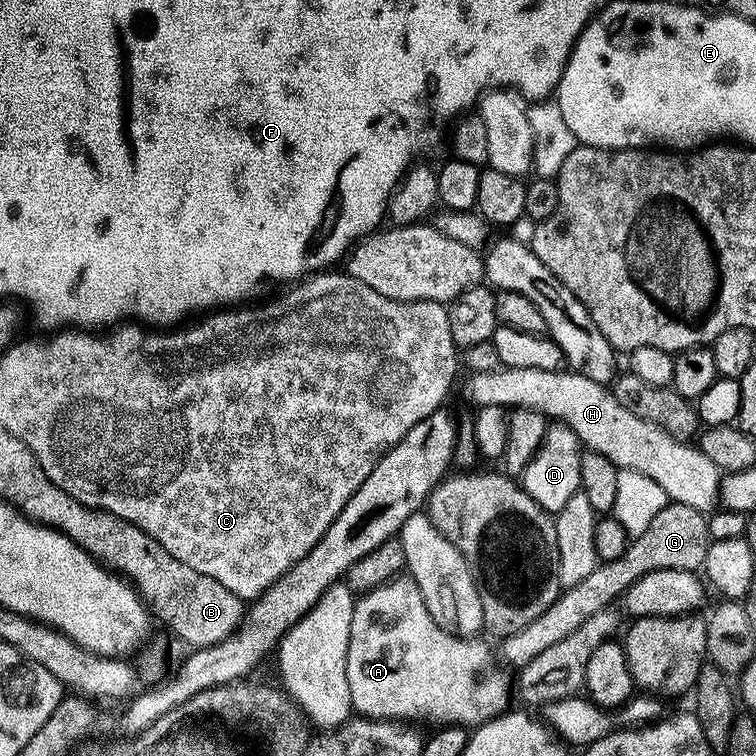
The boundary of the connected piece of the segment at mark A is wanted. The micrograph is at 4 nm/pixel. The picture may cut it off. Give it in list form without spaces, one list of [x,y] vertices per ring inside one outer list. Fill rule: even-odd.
[[[401,574],[363,593],[352,605],[346,682],[350,682],[353,709],[361,717],[401,722],[440,720],[436,722],[459,722],[464,726],[472,726],[489,717],[499,716],[509,711],[508,695],[513,695],[514,684],[510,676],[508,680],[506,673],[488,668],[491,660],[492,652],[480,638],[455,636],[440,628],[424,605],[421,590],[408,574]]]

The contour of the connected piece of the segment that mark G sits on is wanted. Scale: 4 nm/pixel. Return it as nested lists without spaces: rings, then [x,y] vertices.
[[[670,502],[658,514],[654,514],[654,522],[650,522],[648,529],[629,543],[628,548],[617,560],[606,560],[597,563],[596,569],[578,586],[566,588],[530,626],[526,626],[518,634],[510,634],[499,641],[504,651],[504,660],[513,664],[516,670],[525,668],[546,646],[554,646],[554,642],[562,642],[566,634],[574,634],[586,618],[590,618],[604,607],[613,603],[612,599],[623,597],[624,592],[643,575],[654,570],[684,570],[696,572],[703,569],[704,559],[708,553],[708,516],[703,511]]]

